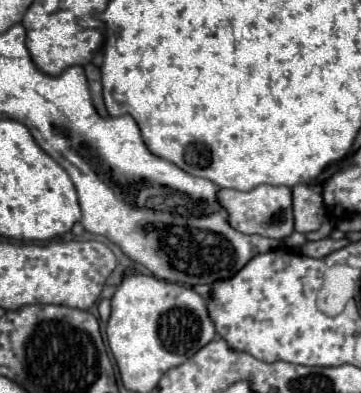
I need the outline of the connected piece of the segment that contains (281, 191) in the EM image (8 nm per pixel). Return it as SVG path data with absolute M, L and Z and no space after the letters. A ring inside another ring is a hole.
M259 185L247 193L235 191L235 189L221 189L219 201L223 201L223 207L229 211L231 225L239 229L241 233L259 233L263 237L277 239L283 245L283 239L293 233L293 209L292 209L292 187L284 185Z

